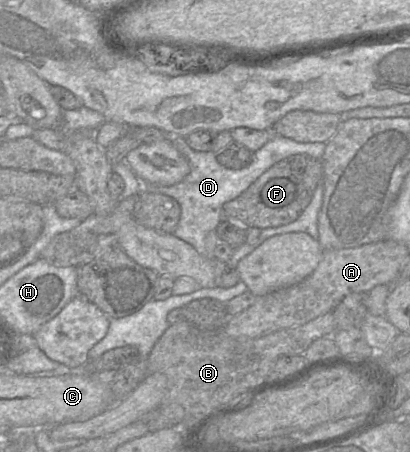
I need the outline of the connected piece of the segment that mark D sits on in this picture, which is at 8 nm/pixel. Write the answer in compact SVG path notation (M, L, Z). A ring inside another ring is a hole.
M273 134L272 138L263 147L253 152L253 159L247 167L232 170L219 164L215 153L192 150L184 137L169 135L164 140L170 140L179 153L185 157L189 163L190 172L181 182L175 185L164 186L141 181L143 192L163 194L178 202L181 215L173 235L192 246L202 255L204 255L206 236L215 231L223 219L222 208L226 202L238 197L265 171L282 159L294 154L307 154L321 160L326 147L326 143L322 142L301 143Z

